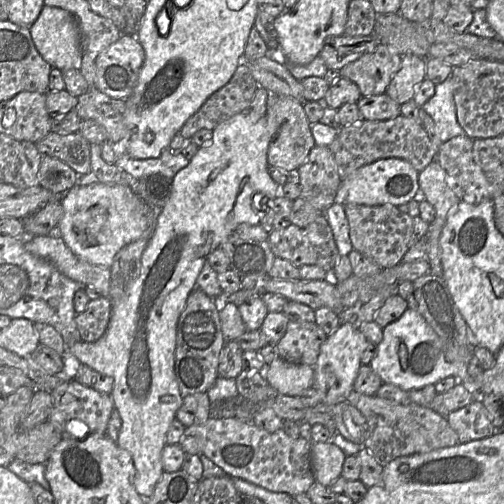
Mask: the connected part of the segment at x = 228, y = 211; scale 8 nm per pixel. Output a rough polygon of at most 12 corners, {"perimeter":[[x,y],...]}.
{"perimeter":[[238,113],[172,178],[105,333],[68,349],[113,379],[148,503],[183,402],[177,322],[268,173],[266,116]]}

